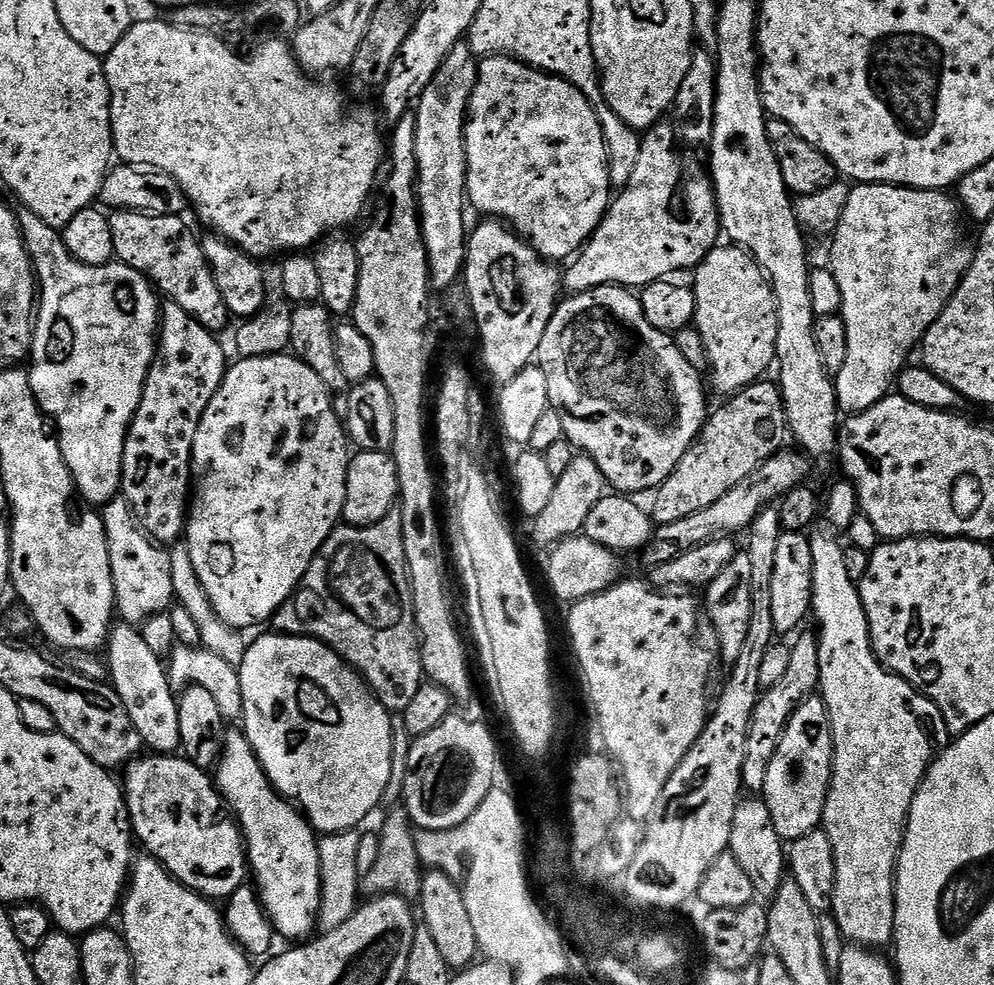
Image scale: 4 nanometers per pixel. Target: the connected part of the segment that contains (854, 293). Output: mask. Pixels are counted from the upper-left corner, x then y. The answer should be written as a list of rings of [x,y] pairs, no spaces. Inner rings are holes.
[[[856,184],[849,189],[846,207],[842,212],[842,218],[835,232],[832,234],[832,250],[830,252],[829,268],[838,281],[839,290],[842,293],[843,306],[841,316],[846,326],[847,334],[847,358],[846,362],[836,373],[834,383],[836,386],[837,409],[845,415],[856,415],[865,412],[874,406],[885,396],[889,395],[896,377],[907,365],[907,358],[910,352],[923,341],[924,334],[929,326],[934,324],[942,310],[948,304],[948,300],[956,292],[960,280],[964,277],[966,270],[972,264],[972,257],[975,256],[973,245],[968,244],[965,238],[960,235],[960,216],[962,210],[959,203],[949,193],[939,189],[908,188],[904,185],[894,184]]]

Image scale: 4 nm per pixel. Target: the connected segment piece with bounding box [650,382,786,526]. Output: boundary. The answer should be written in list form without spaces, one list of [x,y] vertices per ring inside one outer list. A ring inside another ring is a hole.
[[[764,383],[741,388],[725,408],[717,412],[715,409],[704,421],[700,437],[690,450],[686,450],[686,454],[682,454],[682,462],[678,462],[674,474],[670,474],[670,478],[666,478],[651,497],[653,525],[682,522],[682,518],[690,518],[690,514],[698,514],[698,510],[714,506],[718,498],[730,494],[738,482],[746,482],[750,474],[757,472],[771,456],[781,451],[784,432],[786,436],[784,398],[775,383]]]

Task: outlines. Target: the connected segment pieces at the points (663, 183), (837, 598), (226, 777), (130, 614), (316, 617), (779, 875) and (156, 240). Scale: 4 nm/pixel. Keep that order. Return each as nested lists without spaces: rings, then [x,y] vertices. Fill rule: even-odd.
[[[661,122],[654,127],[647,129],[641,135],[640,141],[642,142],[642,150],[638,153],[638,162],[634,166],[634,174],[630,174],[630,182],[626,182],[626,186],[623,191],[619,193],[609,203],[608,212],[602,218],[602,222],[598,226],[598,230],[588,239],[587,244],[580,249],[578,255],[563,269],[562,272],[562,288],[565,293],[575,294],[578,292],[585,292],[591,288],[597,288],[598,286],[606,286],[607,284],[619,284],[620,287],[629,290],[642,290],[648,284],[652,284],[656,280],[667,280],[673,274],[672,272],[684,272],[687,270],[694,270],[702,263],[706,257],[708,257],[712,249],[717,247],[718,241],[721,239],[722,229],[720,227],[720,211],[716,205],[716,190],[712,187],[711,179],[706,175],[706,168],[700,164],[691,164],[678,149],[675,148],[675,144],[678,144],[678,137],[676,135],[675,127],[671,123]],[[684,176],[684,200],[680,197],[680,179]]]
[[[815,532],[811,533],[810,539],[814,554],[812,612],[814,620],[816,616],[820,623],[818,692],[828,711],[833,746],[832,783],[828,786],[822,821],[822,831],[830,838],[830,846],[834,846],[836,863],[836,885],[830,912],[845,941],[856,946],[880,946],[876,944],[884,944],[887,940],[889,943],[896,930],[896,865],[904,844],[908,812],[934,759],[936,739],[947,737],[949,730],[935,702],[881,664],[872,648],[857,581],[846,574],[842,544],[835,540],[835,535]]]
[[[236,730],[236,733],[227,737],[223,753],[214,769],[214,783],[221,801],[227,805],[236,823],[240,825],[246,845],[248,867],[254,876],[256,872],[255,883],[258,885],[260,902],[272,921],[273,929],[279,935],[281,932],[282,935],[289,936],[292,942],[299,941],[304,938],[299,936],[304,936],[311,928],[317,927],[320,915],[320,859],[317,833],[298,811],[297,805],[285,800],[272,787],[260,759],[257,758],[243,731]]]
[[[124,499],[108,501],[103,505],[102,515],[114,582],[115,615],[123,623],[139,626],[157,612],[168,612],[176,600],[171,555],[140,529]]]
[[[390,514],[369,528],[357,530],[344,526],[329,536],[300,579],[300,587],[276,611],[270,624],[275,631],[286,636],[313,636],[316,640],[323,640],[341,656],[345,664],[360,673],[382,707],[388,709],[389,713],[402,714],[426,680],[420,661],[416,619],[411,607],[412,590],[408,587],[402,522]]]
[[[744,798],[736,805],[728,851],[738,858],[742,870],[746,870],[757,897],[764,902],[771,901],[786,879],[786,844],[781,840],[778,830],[774,830],[774,818],[770,818],[768,803],[764,799]]]
[[[116,210],[108,216],[108,221],[110,234],[114,234],[115,259],[151,280],[163,295],[164,292],[168,295],[171,303],[182,306],[182,310],[186,310],[186,314],[193,316],[202,327],[220,334],[230,321],[230,313],[222,302],[222,294],[218,294],[218,282],[214,282],[214,274],[206,262],[198,236],[183,224],[183,219]]]

